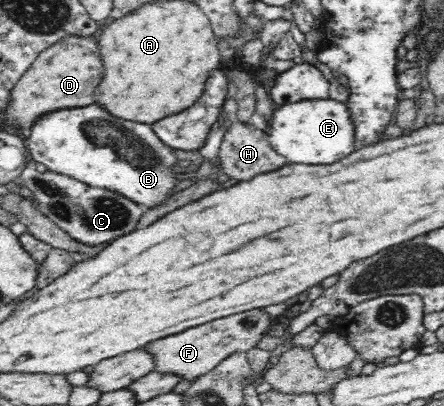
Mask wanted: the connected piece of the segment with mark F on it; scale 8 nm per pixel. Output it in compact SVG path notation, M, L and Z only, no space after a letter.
M261 308L237 312L212 322L189 328L181 333L170 335L169 338L160 338L149 343L144 351L153 353L156 357L156 371L161 373L176 373L186 380L195 380L199 376L209 373L220 361L235 353L256 350L255 345L267 335L271 325L269 315Z

